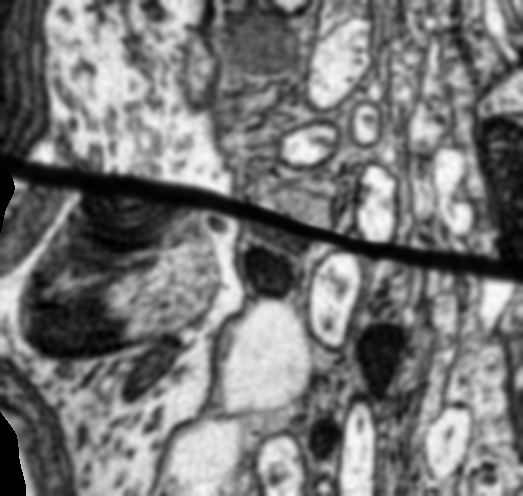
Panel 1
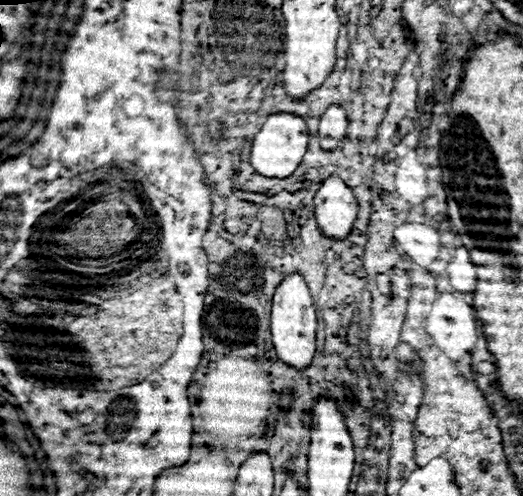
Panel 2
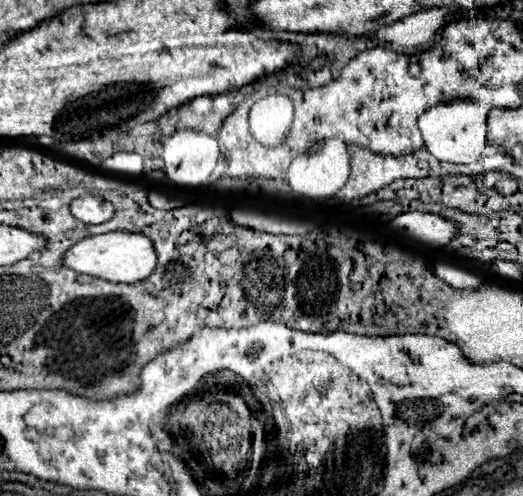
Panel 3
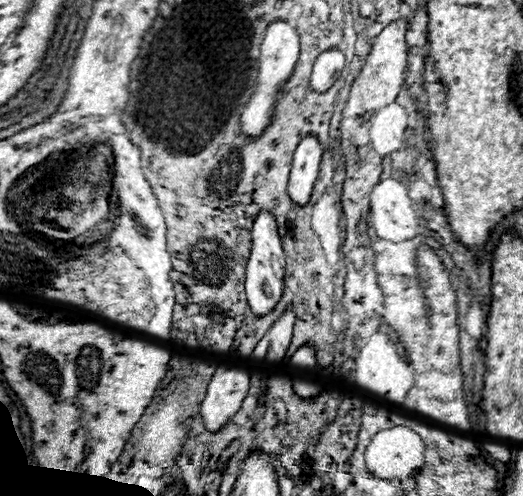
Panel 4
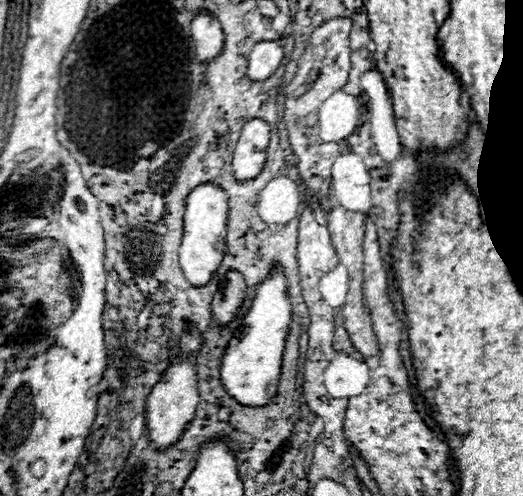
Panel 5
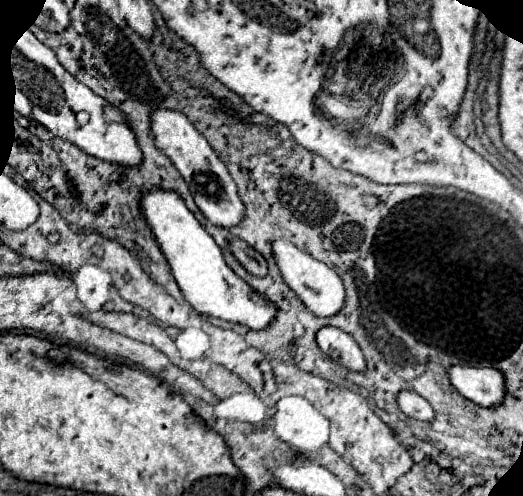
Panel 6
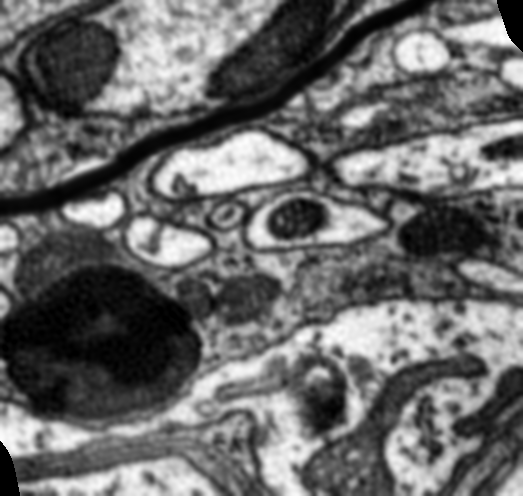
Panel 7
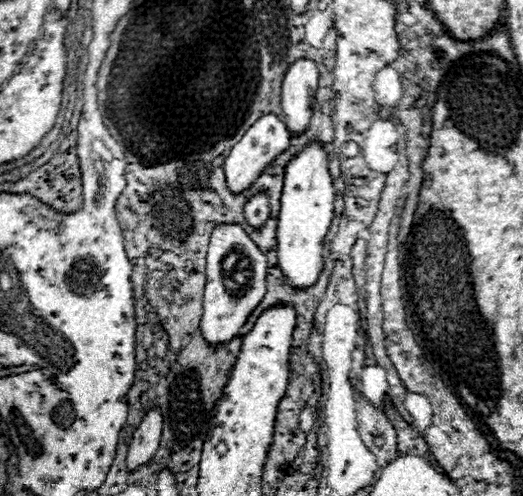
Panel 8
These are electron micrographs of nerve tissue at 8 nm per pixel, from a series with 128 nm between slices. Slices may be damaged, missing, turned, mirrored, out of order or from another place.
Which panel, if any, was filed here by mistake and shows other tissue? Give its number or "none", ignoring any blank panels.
none

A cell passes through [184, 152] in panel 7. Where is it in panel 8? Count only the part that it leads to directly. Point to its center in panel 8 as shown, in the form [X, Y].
[307, 213]

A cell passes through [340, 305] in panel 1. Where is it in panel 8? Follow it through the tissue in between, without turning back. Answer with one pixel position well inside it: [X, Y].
[266, 139]

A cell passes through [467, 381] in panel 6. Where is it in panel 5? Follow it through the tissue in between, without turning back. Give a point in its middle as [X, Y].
[208, 37]

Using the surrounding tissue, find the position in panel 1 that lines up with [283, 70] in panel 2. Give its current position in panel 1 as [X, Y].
[305, 68]

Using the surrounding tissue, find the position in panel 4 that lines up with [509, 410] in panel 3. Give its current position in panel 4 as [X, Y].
[80, 449]

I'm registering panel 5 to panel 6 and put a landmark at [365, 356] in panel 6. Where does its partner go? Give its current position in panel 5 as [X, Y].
[243, 107]

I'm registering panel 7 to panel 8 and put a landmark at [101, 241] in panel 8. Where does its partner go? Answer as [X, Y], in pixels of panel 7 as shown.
[287, 372]

